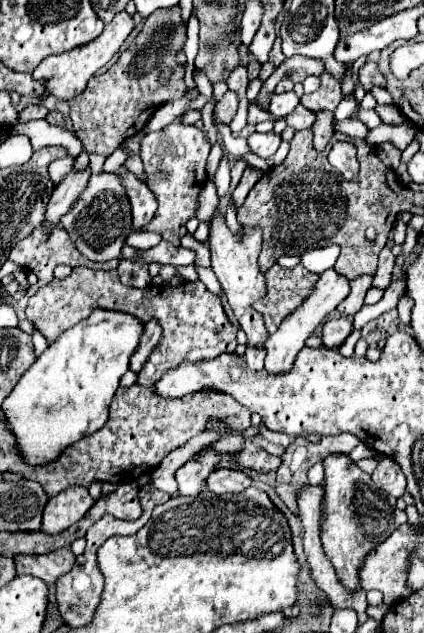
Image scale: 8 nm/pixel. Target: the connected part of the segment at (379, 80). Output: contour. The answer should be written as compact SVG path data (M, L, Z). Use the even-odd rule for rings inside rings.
M366 63L358 69L358 81L366 93L370 93L374 87L386 87L386 79L374 63Z

